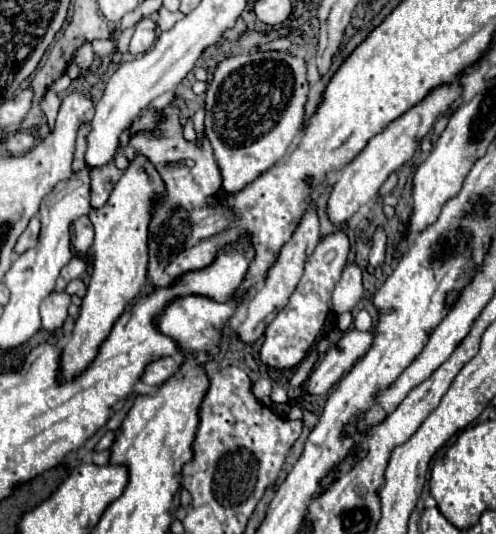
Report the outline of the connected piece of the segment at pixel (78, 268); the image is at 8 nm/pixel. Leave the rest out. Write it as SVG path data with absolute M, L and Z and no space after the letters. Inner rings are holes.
M73 257L73 259L71 259L71 261L61 269L61 275L59 275L57 285L55 285L55 289L53 289L53 291L57 291L57 293L65 291L67 283L69 283L69 281L73 281L73 279L77 279L83 271L85 271L85 261L83 261L83 259L79 259L79 257Z

